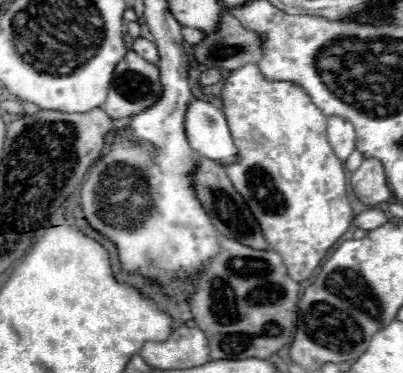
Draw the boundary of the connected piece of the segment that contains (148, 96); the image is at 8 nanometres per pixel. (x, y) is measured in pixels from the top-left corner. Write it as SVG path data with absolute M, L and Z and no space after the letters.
M130 54L116 68L114 80L112 80L112 86L110 86L110 92L108 92L108 100L102 106L102 110L112 120L120 120L120 118L126 118L126 116L140 114L142 110L146 110L152 104L156 104L156 100L160 96L162 96L162 84L160 84L158 66L148 62L148 60L144 60L144 58L140 58L140 56L136 56L136 54Z

